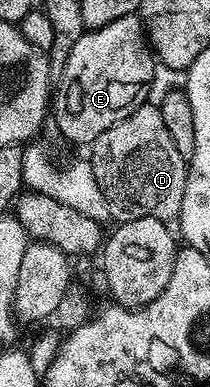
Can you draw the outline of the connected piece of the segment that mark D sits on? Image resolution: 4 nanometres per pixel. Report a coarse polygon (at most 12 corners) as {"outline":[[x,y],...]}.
{"outline":[[158,105],[89,144],[111,218],[178,219],[188,159]]}

